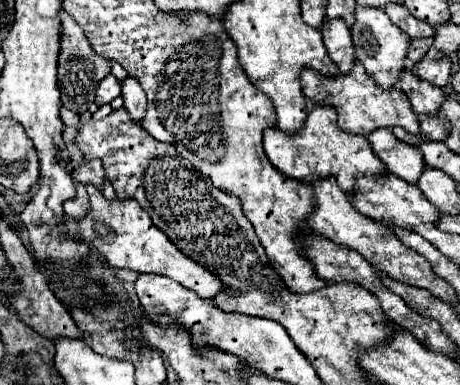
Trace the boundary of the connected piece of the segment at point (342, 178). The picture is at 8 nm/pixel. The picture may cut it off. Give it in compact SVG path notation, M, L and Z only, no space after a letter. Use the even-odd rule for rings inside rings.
M315 106L305 120L305 128L293 136L281 132L279 128L269 128L263 134L263 146L269 162L287 178L313 184L315 180L333 176L339 188L347 194L355 190L355 178L359 176L383 176L387 172L385 164L375 158L375 152L365 136L347 134L337 126L335 108Z

